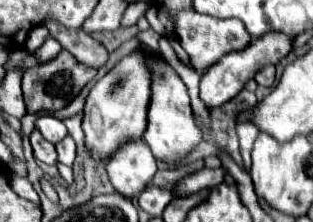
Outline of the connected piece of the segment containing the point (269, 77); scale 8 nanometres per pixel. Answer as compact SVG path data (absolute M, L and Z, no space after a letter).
M273 64L265 66L265 68L255 76L255 80L259 82L259 86L273 86L273 82L275 82L275 66L273 66Z

